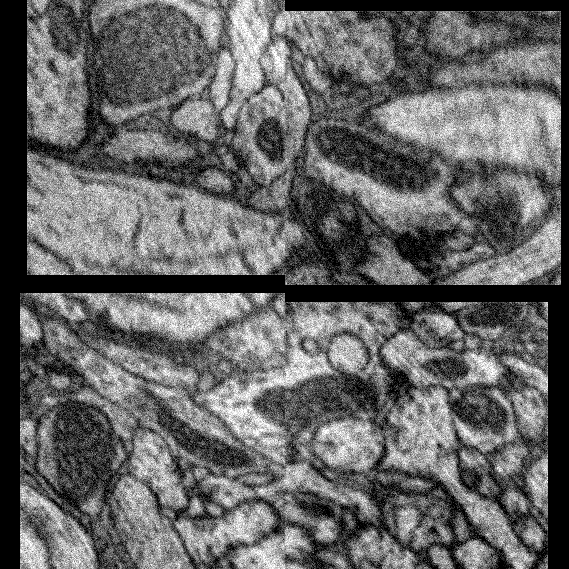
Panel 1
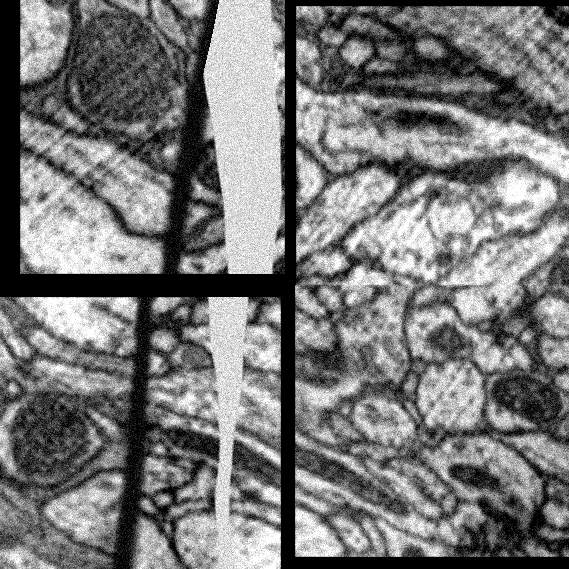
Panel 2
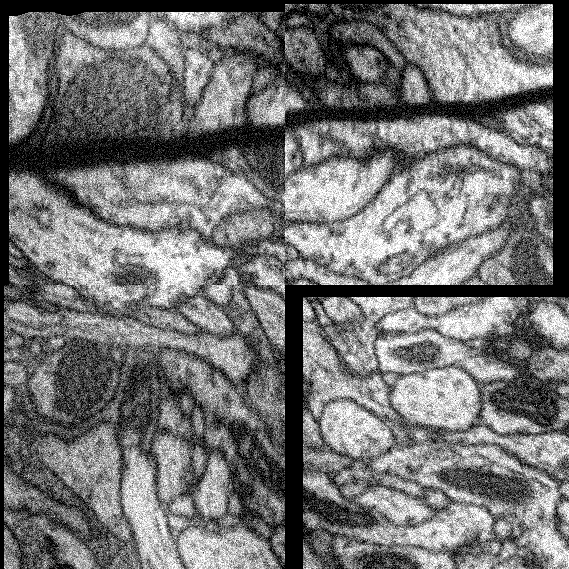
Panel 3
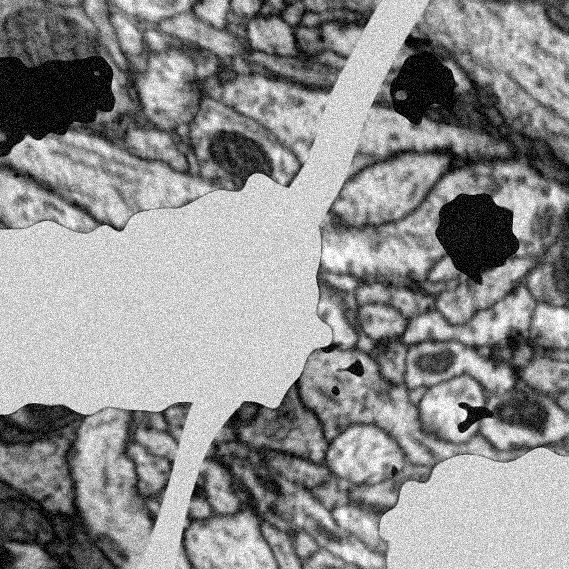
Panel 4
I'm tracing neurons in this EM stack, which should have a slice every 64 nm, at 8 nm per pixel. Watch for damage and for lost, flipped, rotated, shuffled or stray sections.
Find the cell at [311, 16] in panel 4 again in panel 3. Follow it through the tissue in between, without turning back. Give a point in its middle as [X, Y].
[359, 32]

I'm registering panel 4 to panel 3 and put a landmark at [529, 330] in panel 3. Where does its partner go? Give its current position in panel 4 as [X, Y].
[536, 337]

